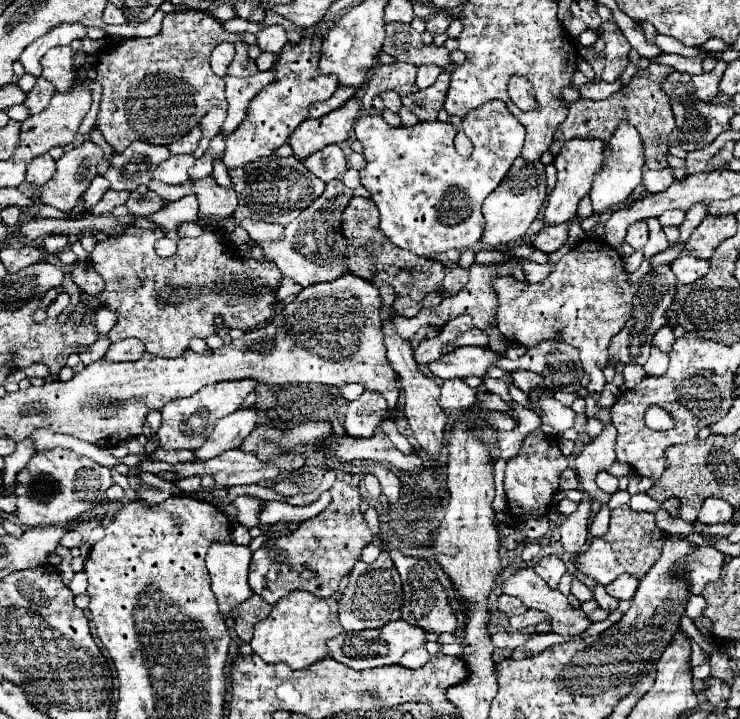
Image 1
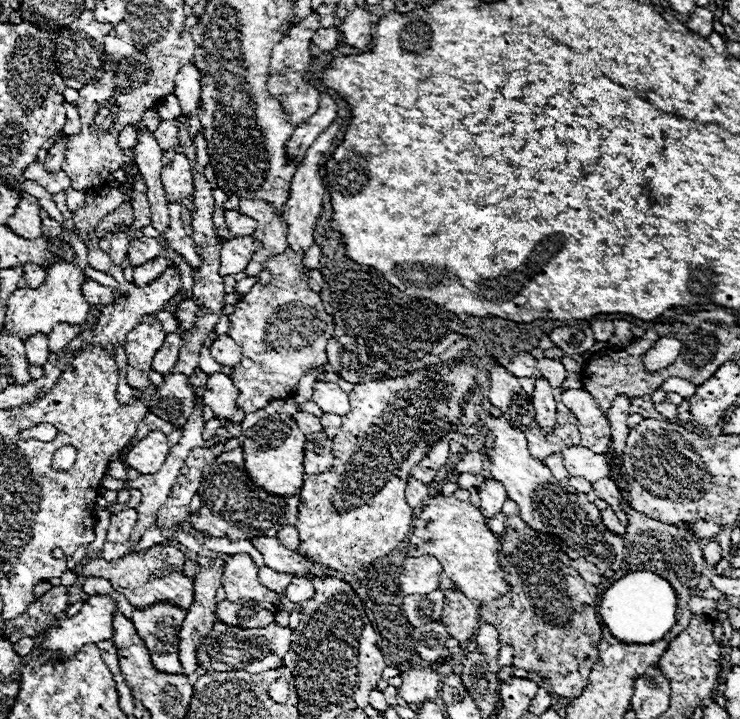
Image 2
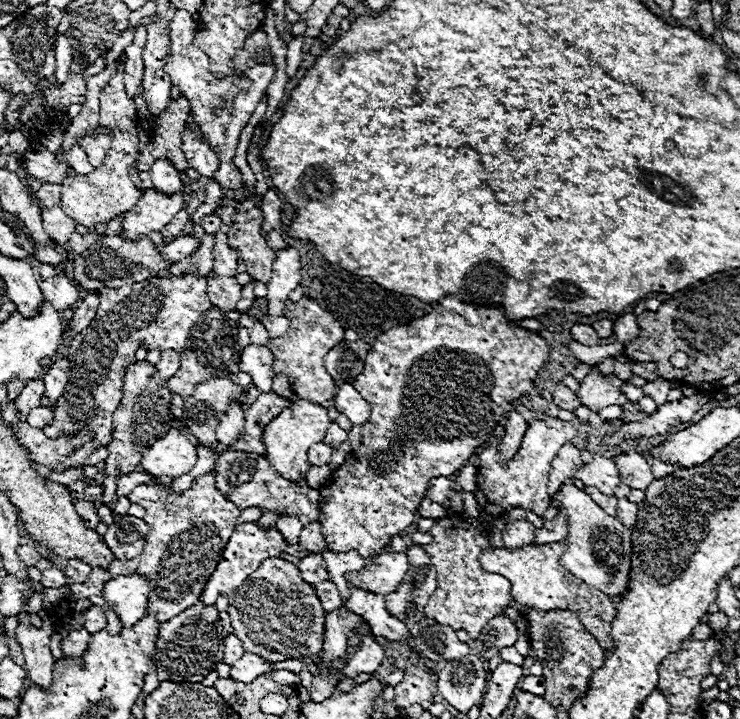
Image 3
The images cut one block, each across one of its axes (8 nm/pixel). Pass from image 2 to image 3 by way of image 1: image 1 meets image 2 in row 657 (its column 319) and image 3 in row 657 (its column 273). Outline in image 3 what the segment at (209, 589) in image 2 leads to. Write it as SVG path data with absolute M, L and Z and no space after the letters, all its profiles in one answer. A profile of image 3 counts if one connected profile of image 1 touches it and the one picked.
M214 606L186 608L186 612L174 616L160 626L158 642L156 642L156 678L160 682L202 682L210 672L216 670L218 664L224 662L224 630Z

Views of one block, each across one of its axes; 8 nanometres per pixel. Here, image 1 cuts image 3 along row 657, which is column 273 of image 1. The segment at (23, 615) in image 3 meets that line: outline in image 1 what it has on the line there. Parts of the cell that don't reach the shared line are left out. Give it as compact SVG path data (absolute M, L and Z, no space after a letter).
M266 26L264 30L256 34L256 38L258 38L258 46L262 52L274 52L274 54L278 54L288 42L282 26Z

